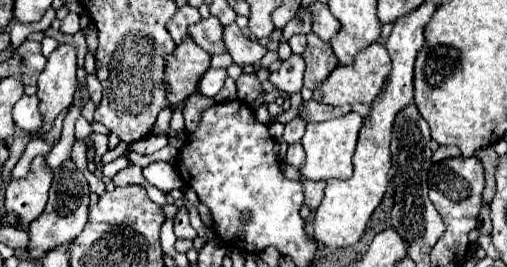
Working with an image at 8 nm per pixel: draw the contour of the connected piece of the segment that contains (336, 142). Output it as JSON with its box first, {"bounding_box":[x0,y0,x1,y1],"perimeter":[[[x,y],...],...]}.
{"bounding_box":[301,113,363,179],"perimeter":[[[347,113],[339,119],[331,121],[321,121],[321,123],[307,123],[307,131],[303,135],[303,147],[307,153],[305,165],[301,167],[303,179],[345,179],[351,177],[353,173],[353,149],[357,145],[357,133],[361,131],[361,121],[363,117],[359,113]]]}

